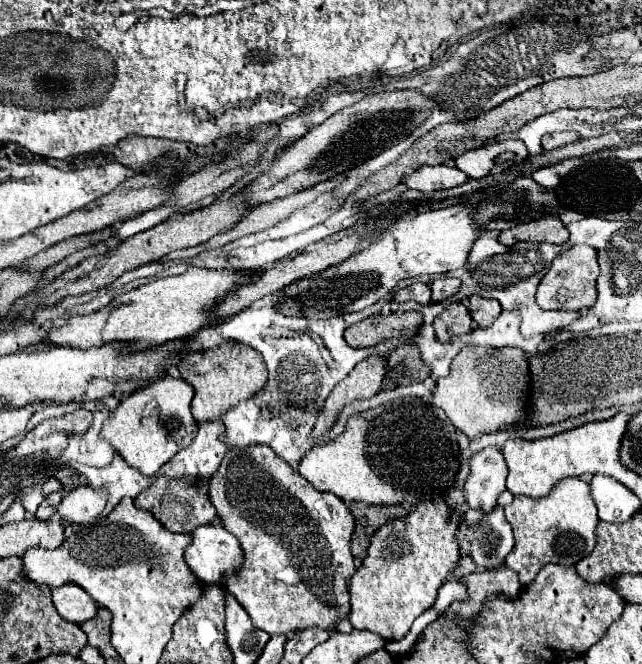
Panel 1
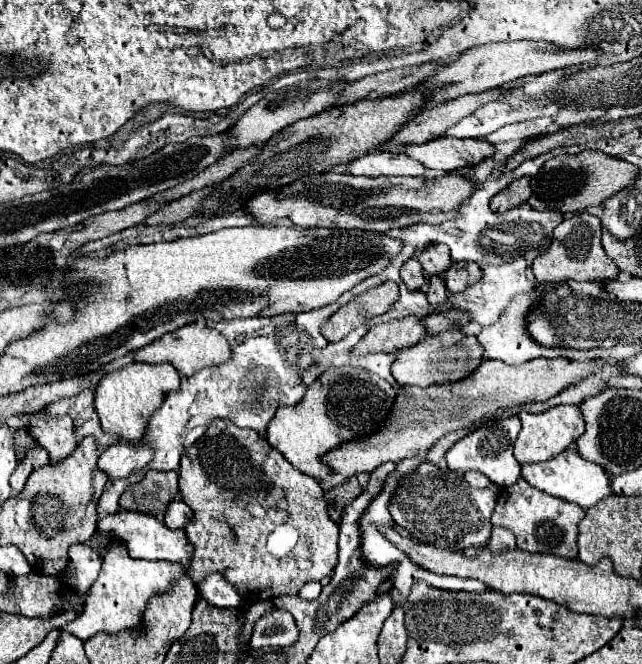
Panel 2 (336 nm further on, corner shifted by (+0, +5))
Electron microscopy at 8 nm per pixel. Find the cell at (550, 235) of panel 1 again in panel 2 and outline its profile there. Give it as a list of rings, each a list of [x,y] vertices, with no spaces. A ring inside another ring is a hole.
[[[522,177],[516,179],[508,189],[500,191],[498,195],[494,195],[490,207],[496,213],[506,213],[514,207],[520,207],[524,203],[528,203],[528,199],[532,197],[532,189],[530,189],[530,177]]]

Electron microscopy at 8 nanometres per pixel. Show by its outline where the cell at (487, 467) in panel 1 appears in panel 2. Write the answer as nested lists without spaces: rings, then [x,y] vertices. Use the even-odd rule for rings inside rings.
[[[518,417],[498,419],[498,421],[492,421],[492,423],[484,425],[484,427],[480,427],[478,431],[474,431],[474,433],[466,435],[464,439],[460,439],[446,453],[448,469],[450,471],[460,471],[460,473],[480,471],[500,487],[512,485],[520,477],[520,465],[512,455],[512,447],[514,447],[514,441],[516,441],[518,433],[520,433],[520,419]]]

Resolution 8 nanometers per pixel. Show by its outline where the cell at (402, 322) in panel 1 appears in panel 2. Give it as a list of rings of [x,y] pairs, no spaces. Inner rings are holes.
[[[386,281],[358,297],[354,297],[348,305],[344,305],[340,311],[328,319],[328,323],[322,327],[324,337],[328,341],[340,341],[356,327],[364,325],[368,319],[376,315],[384,315],[396,301],[398,301],[398,285],[394,281]]]

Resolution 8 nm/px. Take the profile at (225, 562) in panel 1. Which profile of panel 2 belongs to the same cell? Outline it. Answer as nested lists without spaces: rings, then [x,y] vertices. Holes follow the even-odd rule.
[[[172,501],[166,511],[168,529],[184,529],[192,521],[192,509],[184,501]]]

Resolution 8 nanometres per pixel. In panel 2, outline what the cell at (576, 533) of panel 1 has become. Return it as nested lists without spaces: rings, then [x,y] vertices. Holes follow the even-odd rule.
[[[518,479],[514,485],[510,487],[504,487],[498,495],[498,503],[494,507],[494,513],[492,513],[492,523],[496,527],[504,527],[504,529],[510,529],[514,535],[516,535],[516,543],[518,543],[518,549],[522,551],[528,551],[528,553],[550,553],[550,555],[558,555],[558,557],[566,557],[566,559],[574,559],[578,557],[578,545],[576,545],[576,539],[578,539],[578,523],[580,519],[584,517],[584,509],[576,503],[568,503],[560,497],[552,497],[536,487],[532,487],[526,479]]]

